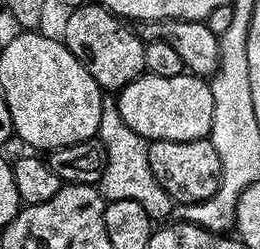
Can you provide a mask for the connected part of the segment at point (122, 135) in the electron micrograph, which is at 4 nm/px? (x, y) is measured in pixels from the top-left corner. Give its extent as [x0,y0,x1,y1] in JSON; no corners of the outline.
[97,100,175,222]

